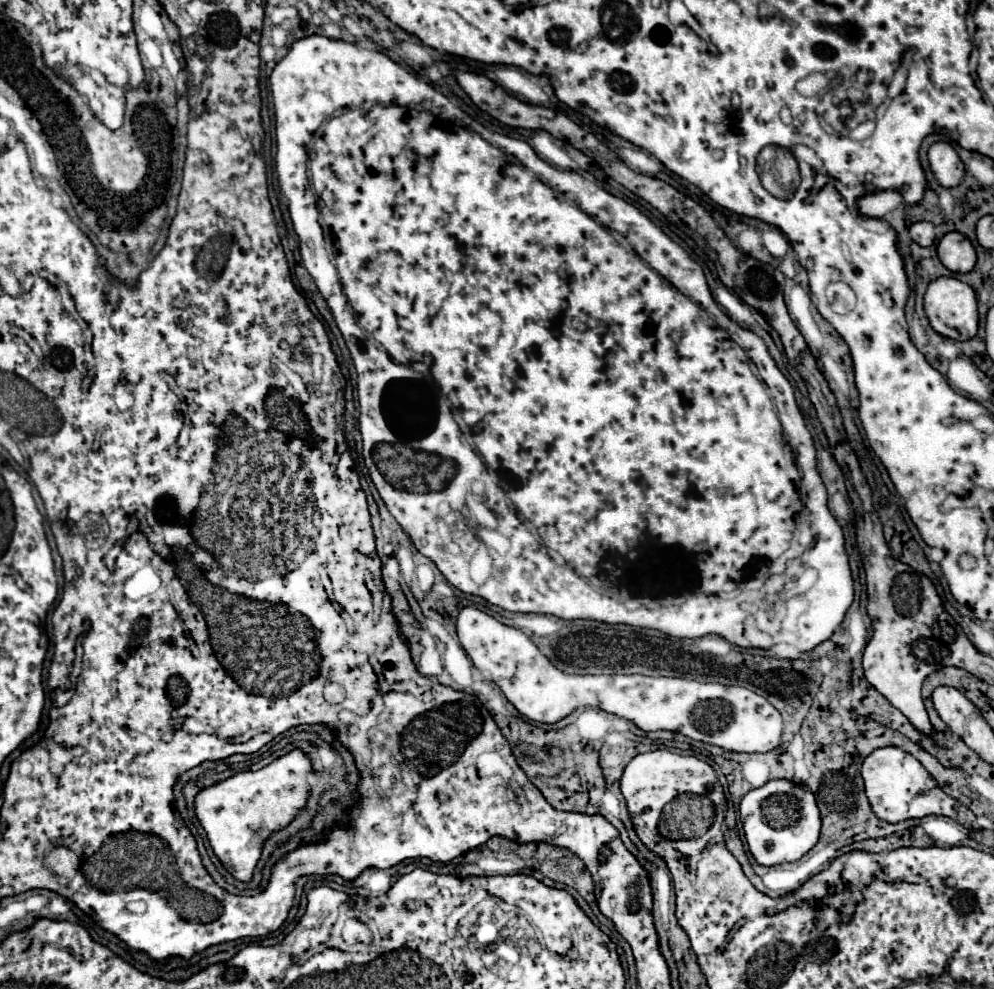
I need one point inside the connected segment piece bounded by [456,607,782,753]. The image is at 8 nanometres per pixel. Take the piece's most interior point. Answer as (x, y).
(736, 719)

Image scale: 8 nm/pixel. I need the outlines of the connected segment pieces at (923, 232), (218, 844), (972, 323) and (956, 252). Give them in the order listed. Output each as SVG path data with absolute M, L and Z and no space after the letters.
M930 221L914 223L912 229L910 229L910 237L912 237L918 245L922 245L922 247L934 245L934 243L936 243L936 227L934 227Z
M294 749L258 771L236 773L230 779L204 787L194 797L194 813L208 835L208 843L234 879L244 883L252 881L252 871L260 861L264 841L302 813L310 797L310 775L310 757Z
M938 277L928 285L928 291L924 295L924 311L928 315L932 329L944 337L950 337L954 341L966 341L978 333L976 293L970 285L954 277Z
M958 231L946 233L938 243L938 257L954 273L968 273L974 269L976 251L970 239Z

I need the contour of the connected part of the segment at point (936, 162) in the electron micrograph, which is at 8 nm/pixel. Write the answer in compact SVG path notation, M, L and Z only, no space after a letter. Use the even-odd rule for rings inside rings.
M934 143L928 149L928 161L942 187L956 187L964 179L964 163L950 143Z

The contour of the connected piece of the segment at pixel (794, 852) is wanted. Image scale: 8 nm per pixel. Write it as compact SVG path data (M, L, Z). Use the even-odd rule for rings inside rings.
M772 779L766 785L752 789L740 801L740 819L744 823L750 853L760 865L776 865L782 861L798 861L820 837L820 811L810 787L788 779Z

